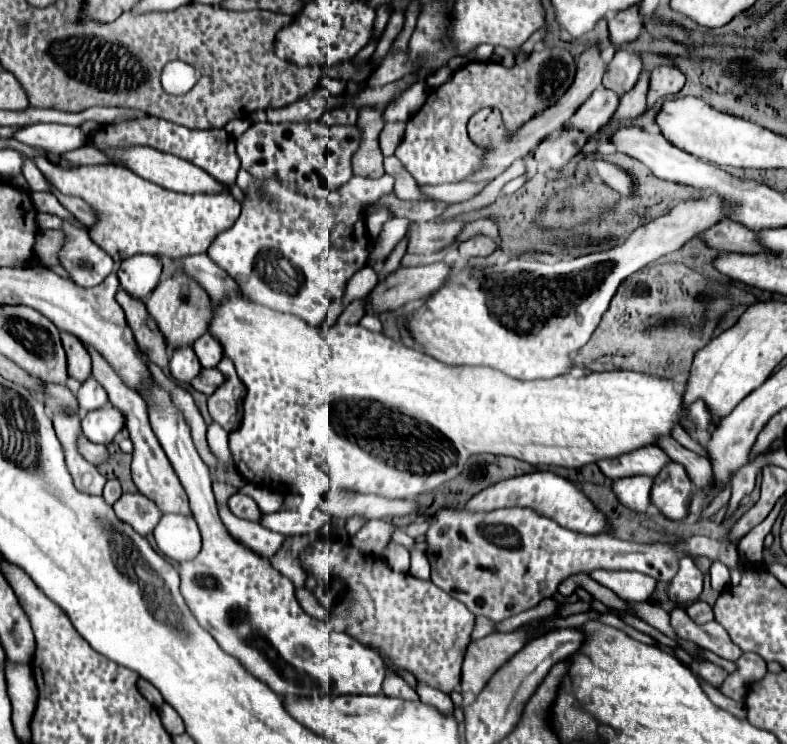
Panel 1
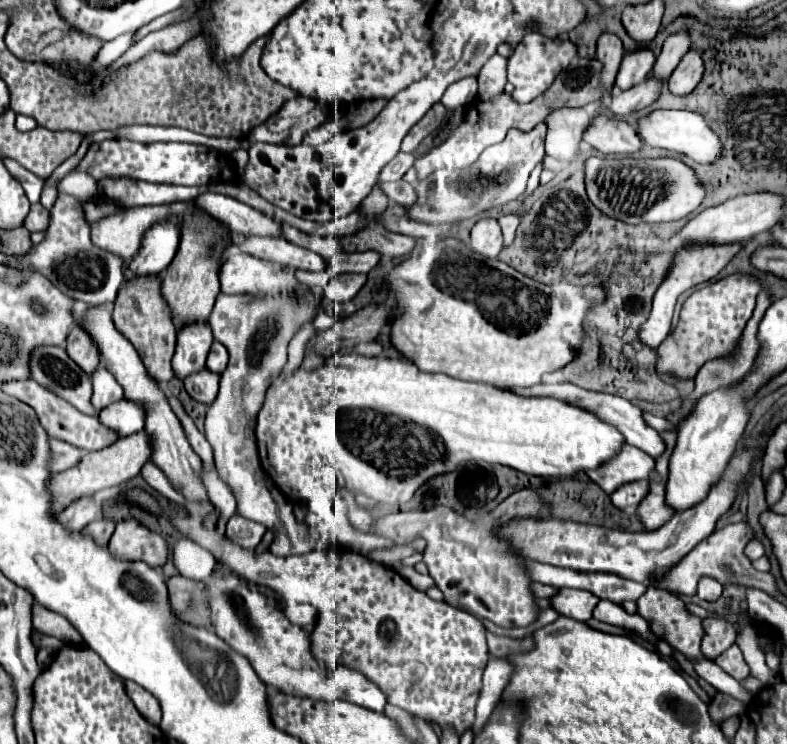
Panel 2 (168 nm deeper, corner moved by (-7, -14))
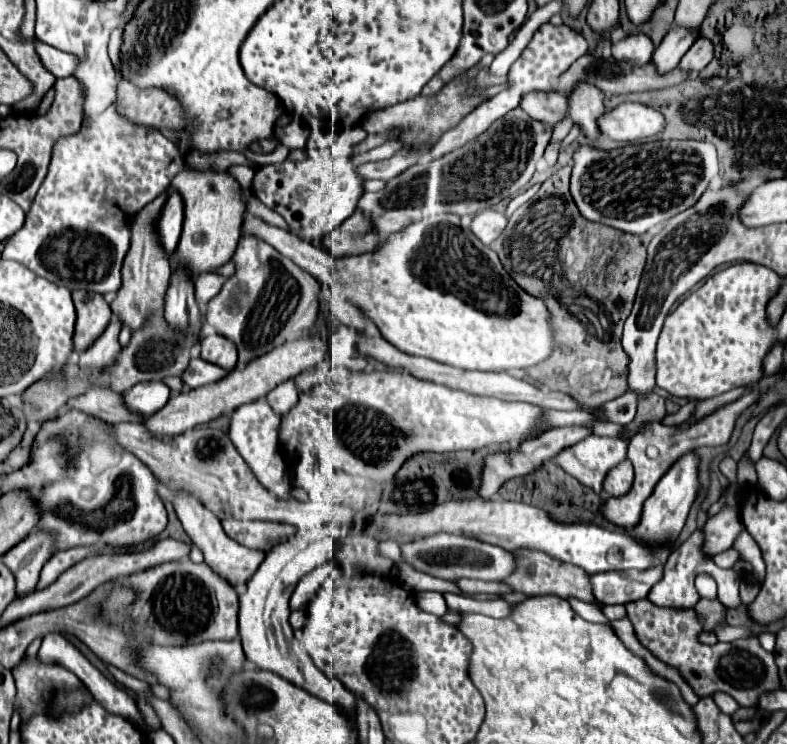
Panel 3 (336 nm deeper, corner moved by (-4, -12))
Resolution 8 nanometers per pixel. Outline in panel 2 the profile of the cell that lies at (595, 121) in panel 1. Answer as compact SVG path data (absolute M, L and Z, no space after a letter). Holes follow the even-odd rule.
M648 76L642 84L636 84L634 88L630 88L626 92L618 92L612 98L610 110L614 116L628 116L630 112L642 110L642 108L650 106L660 96L664 86L666 86L666 80L656 78L656 76Z

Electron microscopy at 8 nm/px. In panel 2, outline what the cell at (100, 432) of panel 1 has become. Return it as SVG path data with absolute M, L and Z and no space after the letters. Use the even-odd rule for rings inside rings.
M126 398L110 404L108 408L104 408L100 412L102 424L106 424L112 430L118 430L120 438L142 430L144 428L144 418L146 418L146 414L144 414L142 404L130 402Z

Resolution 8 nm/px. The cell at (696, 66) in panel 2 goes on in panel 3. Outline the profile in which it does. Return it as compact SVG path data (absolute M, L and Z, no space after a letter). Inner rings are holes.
M699 36L695 40L695 44L687 50L687 54L681 58L679 62L679 70L687 72L687 74L699 74L713 58L713 44L711 40Z

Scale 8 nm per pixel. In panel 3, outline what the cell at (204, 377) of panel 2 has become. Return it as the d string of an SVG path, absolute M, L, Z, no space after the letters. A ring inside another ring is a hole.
M195 358L189 362L187 370L183 372L183 382L189 386L189 388L199 388L199 386L207 386L207 384L215 384L219 382L221 378L225 378L227 372L211 362L205 362L201 358Z

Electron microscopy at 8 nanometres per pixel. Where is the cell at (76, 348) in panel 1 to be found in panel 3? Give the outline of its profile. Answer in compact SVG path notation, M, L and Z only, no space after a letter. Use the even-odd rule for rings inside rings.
M77 290L73 292L73 302L77 308L77 324L73 334L73 350L83 352L111 322L111 308L101 294Z

